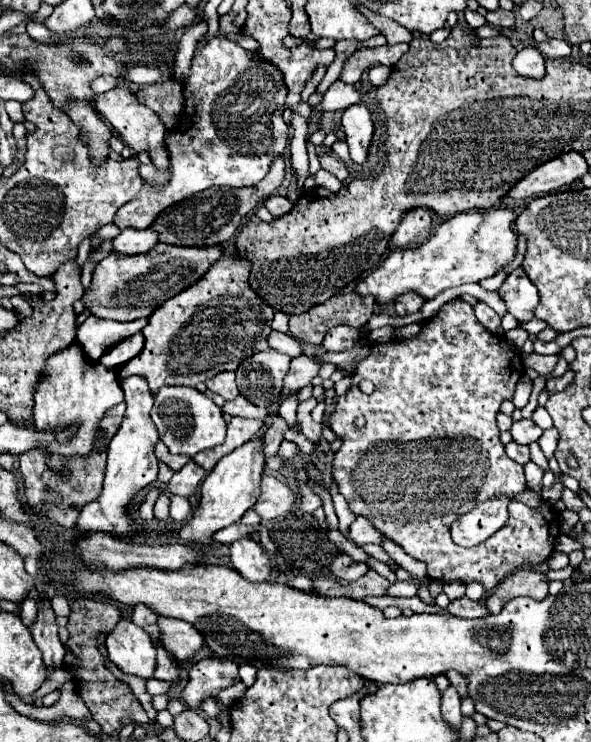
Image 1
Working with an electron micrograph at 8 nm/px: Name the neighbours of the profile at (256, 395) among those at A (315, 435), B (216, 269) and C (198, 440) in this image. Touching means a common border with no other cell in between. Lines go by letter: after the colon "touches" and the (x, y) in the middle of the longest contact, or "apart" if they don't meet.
A: apart
B: touches (250, 356)
C: apart

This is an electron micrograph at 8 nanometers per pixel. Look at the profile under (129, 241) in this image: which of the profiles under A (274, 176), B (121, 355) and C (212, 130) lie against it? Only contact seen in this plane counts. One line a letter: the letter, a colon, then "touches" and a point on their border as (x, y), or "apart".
A: touches (157, 232)
B: apart
C: touches (136, 227)

